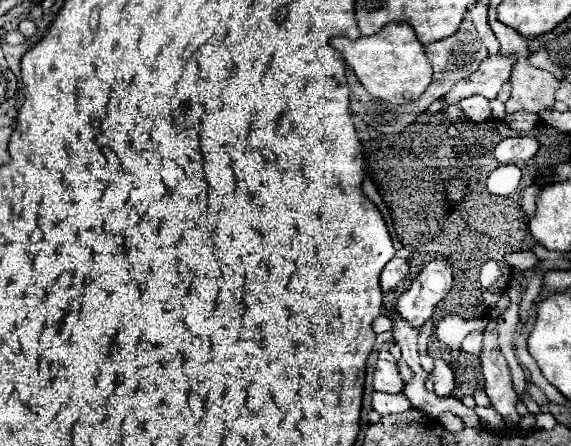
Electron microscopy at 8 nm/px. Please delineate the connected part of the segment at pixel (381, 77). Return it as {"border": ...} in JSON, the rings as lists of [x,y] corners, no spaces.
{"border":[[[390,22],[388,26],[384,26],[380,32],[370,34],[370,36],[360,36],[358,40],[350,40],[346,36],[336,36],[330,40],[330,44],[344,56],[344,60],[348,62],[348,66],[356,72],[358,80],[362,82],[362,86],[376,98],[390,102],[390,104],[408,104],[408,102],[416,102],[424,90],[430,86],[432,80],[432,66],[426,58],[424,46],[416,40],[416,34],[412,30],[412,26],[404,24],[404,22]]]}

